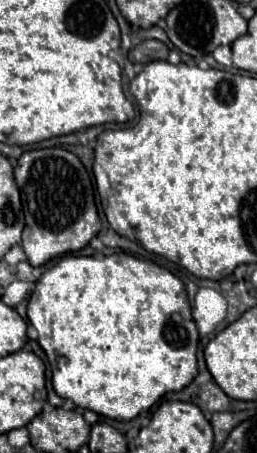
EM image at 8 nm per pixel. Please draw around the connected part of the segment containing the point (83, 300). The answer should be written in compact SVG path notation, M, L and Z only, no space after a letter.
M124 252L108 256L102 253L93 256L64 256L64 258L60 258L60 262L56 266L46 270L42 274L42 278L36 282L36 288L28 300L28 320L36 328L38 344L48 356L48 362L52 368L52 386L54 386L56 394L60 398L72 400L82 410L92 410L92 412L98 412L100 416L106 416L112 420L128 422L128 420L136 418L140 412L150 410L164 394L186 388L198 372L198 368L196 368L198 330L196 330L196 322L192 320L192 314L190 314L190 302L188 302L186 286L170 270L154 264L152 260L138 260L137 257L124 254Z

